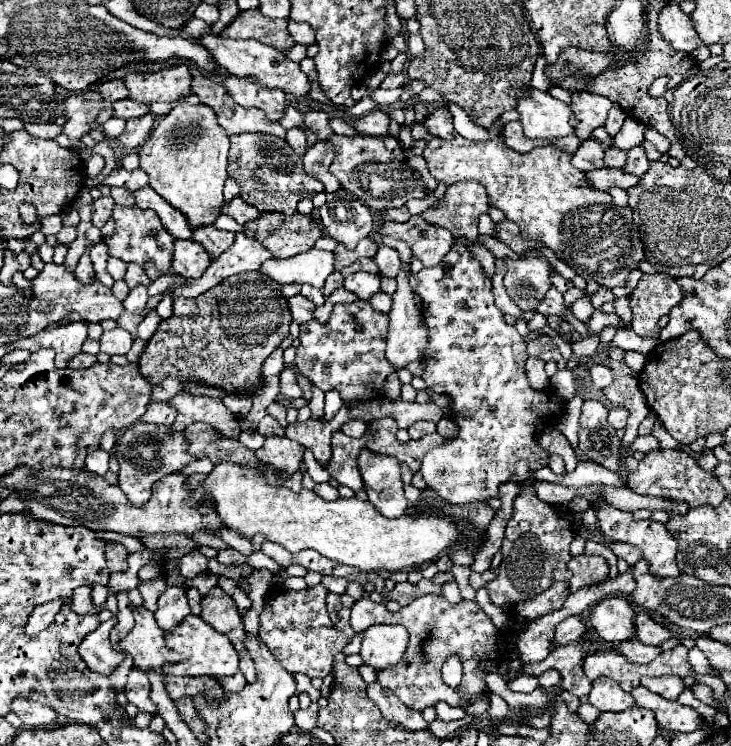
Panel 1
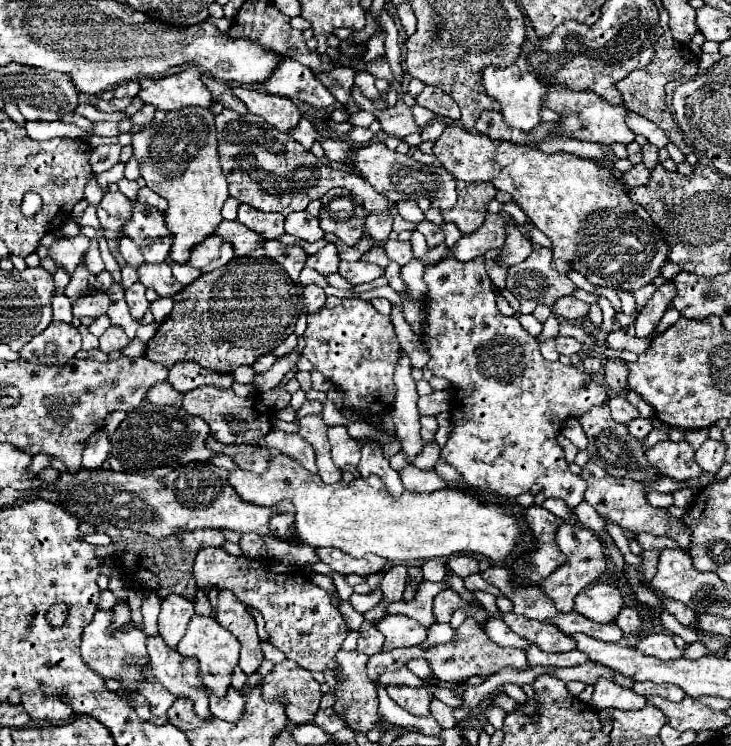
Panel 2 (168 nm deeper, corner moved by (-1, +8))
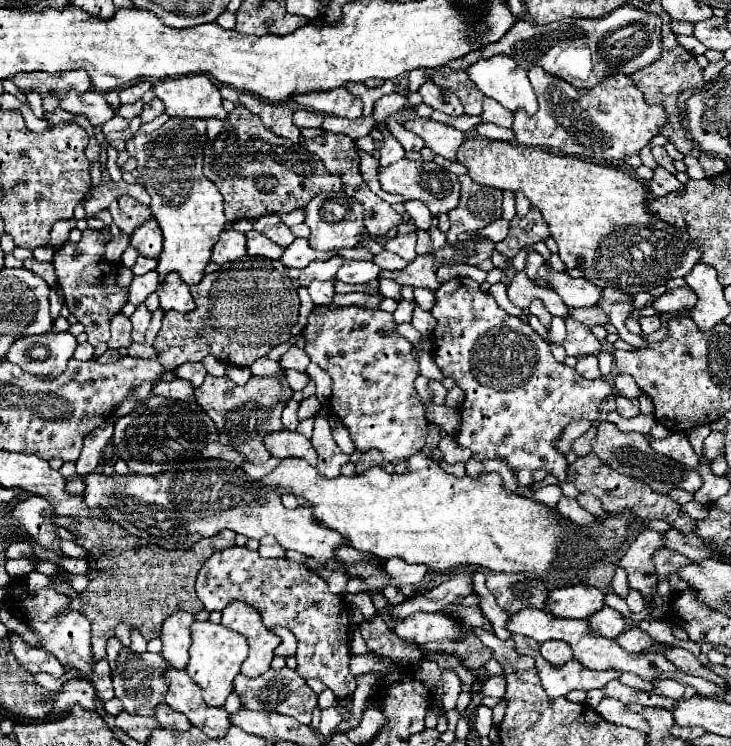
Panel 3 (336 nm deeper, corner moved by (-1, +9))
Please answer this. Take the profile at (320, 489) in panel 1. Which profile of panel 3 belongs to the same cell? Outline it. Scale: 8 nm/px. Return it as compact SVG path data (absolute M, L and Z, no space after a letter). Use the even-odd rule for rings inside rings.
M277 431L265 437L265 447L273 457L299 457L309 465L317 465L317 453L307 437L297 431Z

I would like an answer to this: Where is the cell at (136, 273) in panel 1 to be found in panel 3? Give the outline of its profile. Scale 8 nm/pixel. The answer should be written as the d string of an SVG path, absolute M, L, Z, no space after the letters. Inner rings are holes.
M167 273L161 279L161 285L157 285L157 295L159 295L163 311L177 309L185 313L195 307L193 297L189 293L189 285L185 285L185 281L181 281L177 273Z

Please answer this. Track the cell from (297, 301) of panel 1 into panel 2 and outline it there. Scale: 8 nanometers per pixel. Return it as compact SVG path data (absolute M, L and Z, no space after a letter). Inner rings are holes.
M309 284L309 286L305 286L305 294L303 294L303 300L307 302L307 306L309 306L309 312L313 314L313 312L317 312L317 310L321 310L321 306L325 306L325 292L323 292L323 288L319 288L319 286L315 286L315 284Z

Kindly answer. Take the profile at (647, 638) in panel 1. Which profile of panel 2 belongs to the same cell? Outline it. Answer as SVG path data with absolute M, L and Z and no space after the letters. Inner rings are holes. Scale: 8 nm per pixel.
M623 608L621 614L617 614L617 618L613 620L613 624L617 624L625 634L637 634L641 630L641 618L631 608Z

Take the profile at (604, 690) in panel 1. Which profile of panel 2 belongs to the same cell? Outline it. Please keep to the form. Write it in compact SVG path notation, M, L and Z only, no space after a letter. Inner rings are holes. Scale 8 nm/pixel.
M601 678L595 684L595 692L591 696L589 706L593 710L605 710L605 708L619 708L619 710L641 710L647 706L647 698L635 694L631 688L617 686L615 682Z

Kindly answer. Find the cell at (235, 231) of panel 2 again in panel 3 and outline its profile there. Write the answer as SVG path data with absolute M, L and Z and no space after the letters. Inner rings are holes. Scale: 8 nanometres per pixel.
M247 231L247 253L257 255L257 257L267 257L267 259L279 259L281 257L281 247L269 241L267 237L259 235L257 231Z

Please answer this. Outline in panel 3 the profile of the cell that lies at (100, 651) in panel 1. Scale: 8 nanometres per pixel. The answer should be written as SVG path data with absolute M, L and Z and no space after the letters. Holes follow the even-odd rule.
M121 647L117 661L115 661L115 671L113 671L113 689L115 697L123 703L123 709L133 715L153 715L153 705L163 701L165 695L165 679L161 673L165 671L167 661L163 659L161 653L135 653L131 647Z

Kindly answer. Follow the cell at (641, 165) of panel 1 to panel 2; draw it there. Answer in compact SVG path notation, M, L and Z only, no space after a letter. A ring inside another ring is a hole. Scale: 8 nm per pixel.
M645 144L643 146L643 164L649 168L649 170L653 170L657 164L659 164L659 148L657 146L653 146L653 144Z

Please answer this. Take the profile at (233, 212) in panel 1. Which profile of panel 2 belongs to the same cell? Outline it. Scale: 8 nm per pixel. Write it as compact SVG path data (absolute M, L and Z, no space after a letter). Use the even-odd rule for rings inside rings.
M241 204L237 220L241 224L245 224L249 230L263 236L265 240L277 240L285 234L283 216L277 212L261 212L261 210L253 210L253 208Z

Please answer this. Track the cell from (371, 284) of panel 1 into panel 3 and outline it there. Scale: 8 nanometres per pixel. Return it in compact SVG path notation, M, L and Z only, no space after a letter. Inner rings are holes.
M345 261L337 271L337 279L343 283L369 283L379 277L379 267L373 261Z

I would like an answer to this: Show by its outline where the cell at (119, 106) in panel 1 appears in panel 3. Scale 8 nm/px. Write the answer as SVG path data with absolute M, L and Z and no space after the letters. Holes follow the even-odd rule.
M89 89L83 95L69 93L69 97L65 97L65 101L59 101L59 105L61 105L63 111L87 117L91 121L91 125L103 125L105 121L109 121L117 113L105 101L103 93L97 93L95 89Z

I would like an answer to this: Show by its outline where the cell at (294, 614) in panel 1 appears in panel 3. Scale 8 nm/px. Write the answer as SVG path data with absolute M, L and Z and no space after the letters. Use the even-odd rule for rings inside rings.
M229 547L223 551L213 553L201 567L197 575L197 585L195 585L197 597L205 605L207 611L221 611L229 601L237 599L243 601L251 607L255 607L262 617L264 625L267 627L287 627L295 637L297 637L297 673L303 679L319 679L325 683L339 699L347 697L355 691L357 683L353 673L349 671L349 609L347 603L341 595L333 595L327 589L325 579L321 579L317 573L307 569L303 563L291 561L291 559L263 559L259 557L257 551L249 551L245 547Z

